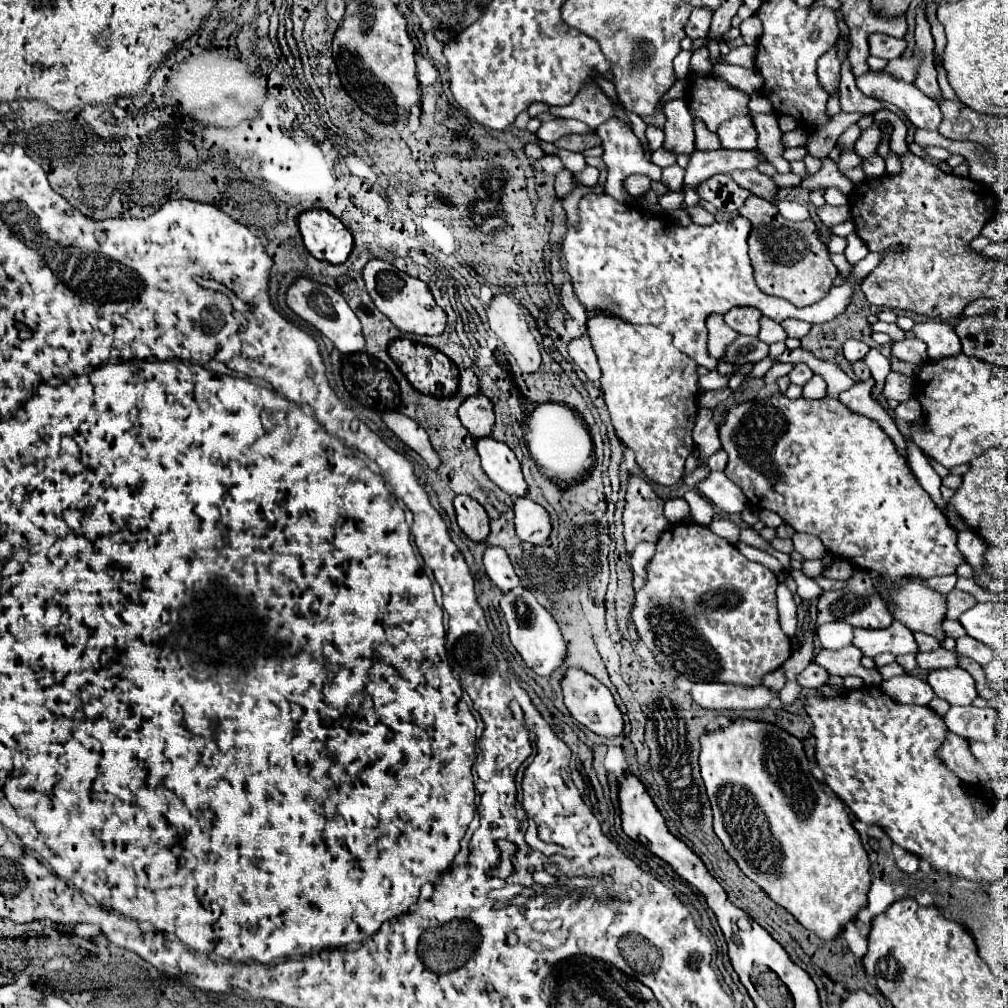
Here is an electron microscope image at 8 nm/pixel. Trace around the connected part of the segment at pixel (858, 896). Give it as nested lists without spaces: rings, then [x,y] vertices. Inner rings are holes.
[[[734,719],[728,727],[720,727],[716,731],[706,731],[700,735],[700,771],[702,771],[702,779],[704,779],[704,785],[706,785],[710,803],[712,803],[714,833],[718,835],[718,839],[722,841],[722,845],[726,847],[730,857],[738,863],[738,867],[754,883],[758,883],[770,895],[770,899],[774,903],[778,903],[780,907],[790,911],[806,929],[810,929],[812,933],[816,933],[822,939],[834,939],[844,929],[844,923],[852,921],[856,917],[856,913],[866,907],[866,893],[870,889],[870,879],[872,879],[870,877],[870,859],[868,859],[866,849],[862,847],[858,831],[852,827],[852,813],[848,813],[848,807],[838,797],[834,797],[832,791],[824,783],[820,783],[812,775],[810,761],[804,753],[802,741],[774,723],[762,723],[762,721],[754,721],[754,719]]]

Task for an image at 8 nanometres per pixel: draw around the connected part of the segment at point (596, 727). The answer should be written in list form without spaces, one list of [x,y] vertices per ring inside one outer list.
[[[570,669],[566,673],[566,677],[562,679],[562,693],[564,693],[564,703],[570,711],[570,715],[582,723],[586,729],[590,729],[596,735],[602,737],[618,737],[624,729],[624,721],[622,721],[622,713],[614,703],[612,693],[608,691],[608,687],[604,687],[598,679],[594,679],[592,675],[580,671],[580,669]]]

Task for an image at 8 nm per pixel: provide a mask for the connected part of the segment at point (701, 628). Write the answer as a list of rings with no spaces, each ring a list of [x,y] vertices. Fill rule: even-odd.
[[[682,521],[670,525],[658,539],[656,543],[656,553],[652,561],[646,565],[646,579],[644,585],[636,591],[634,595],[634,605],[632,605],[632,621],[638,629],[640,639],[650,647],[650,651],[656,655],[656,659],[664,665],[666,671],[672,671],[674,675],[682,675],[690,681],[720,681],[720,683],[738,683],[738,685],[758,685],[762,683],[762,677],[774,669],[778,669],[790,655],[792,655],[792,643],[790,637],[780,629],[778,623],[778,609],[776,609],[776,587],[778,579],[774,571],[768,567],[748,561],[734,545],[724,541],[722,537],[716,537],[708,527],[692,521]]]

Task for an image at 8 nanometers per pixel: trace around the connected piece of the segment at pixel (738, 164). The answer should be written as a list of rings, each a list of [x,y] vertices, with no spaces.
[[[694,149],[690,157],[690,187],[696,187],[698,183],[716,173],[730,173],[734,169],[754,169],[754,167],[758,167],[754,151],[714,149],[704,153],[702,149]]]

